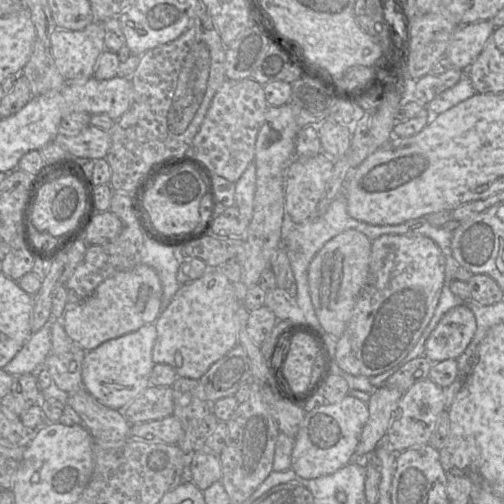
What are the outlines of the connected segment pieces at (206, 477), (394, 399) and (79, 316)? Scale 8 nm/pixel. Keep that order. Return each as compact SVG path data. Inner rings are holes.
M194 451L189 455L192 482L202 491L222 478L219 454Z
M381 386L371 394L367 403L369 418L362 430L354 457L375 452L379 444L385 440L404 393L396 388Z
M140 263L131 270L113 274L112 276L110 276L109 278L104 280L96 288L96 290L92 293L92 295L89 296L87 299L85 299L80 304L78 304L76 306L69 306L69 304L68 304L67 309L65 310L65 312L63 314L61 324L62 324L65 332L66 332L66 334L76 344L78 344L85 351L91 351L91 350L97 348L98 346L100 346L101 344L103 344L104 342L106 342L108 340L120 337L122 335L125 335L125 334L128 334L128 333L131 333L131 332L134 332L134 331L140 329L141 327L143 327L147 324L154 324L154 322L158 318L159 314L161 313L161 298L162 298L162 285L161 285L161 281L160 281L160 278L159 278L157 272L152 267L150 267L146 264Z

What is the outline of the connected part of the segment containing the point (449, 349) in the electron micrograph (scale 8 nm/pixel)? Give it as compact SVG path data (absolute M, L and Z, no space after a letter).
M467 305L451 308L426 340L425 356L433 363L457 359L471 343L476 329L476 317Z

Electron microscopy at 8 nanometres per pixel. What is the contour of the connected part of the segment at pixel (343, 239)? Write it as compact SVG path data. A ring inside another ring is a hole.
M349 229L330 239L312 259L308 284L315 314L326 333L338 340L352 316L357 297L369 274L372 241Z

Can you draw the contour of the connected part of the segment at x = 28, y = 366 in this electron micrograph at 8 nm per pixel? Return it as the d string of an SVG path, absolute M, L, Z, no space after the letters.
M50 319L39 331L32 334L14 358L3 367L3 370L12 376L18 376L36 373L43 366L52 348L50 332L52 320Z

